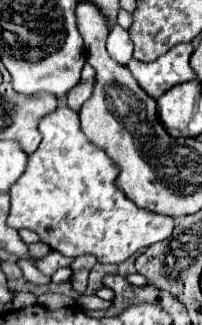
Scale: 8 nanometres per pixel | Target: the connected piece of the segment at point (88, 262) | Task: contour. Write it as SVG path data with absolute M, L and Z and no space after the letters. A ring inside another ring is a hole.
M81 255L81 257L77 257L75 261L73 261L73 269L75 269L75 277L71 279L73 281L73 289L77 291L77 277L83 281L83 279L87 279L87 273L89 273L89 269L93 267L97 263L97 259L95 259L95 255Z

